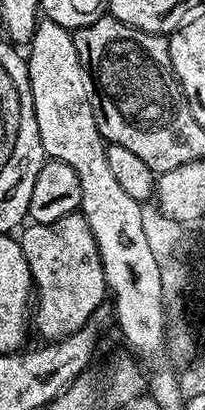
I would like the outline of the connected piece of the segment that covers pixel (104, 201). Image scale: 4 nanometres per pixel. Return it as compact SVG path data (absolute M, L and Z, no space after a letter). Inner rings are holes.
M42 18L33 39L27 44L27 62L35 121L39 125L39 141L43 141L43 149L49 159L71 165L79 177L79 211L85 216L97 242L105 279L117 279L117 275L133 275L133 261L137 261L139 269L145 269L145 265L151 261L147 261L145 255L139 259L141 249L145 249L139 235L139 219L147 219L147 215L142 204L137 203L135 197L128 195L119 186L111 165L107 165L107 144L99 133L99 125L95 125L89 78L85 76L79 53L75 53L75 41L70 28ZM133 251L137 251L137 259L133 259Z

